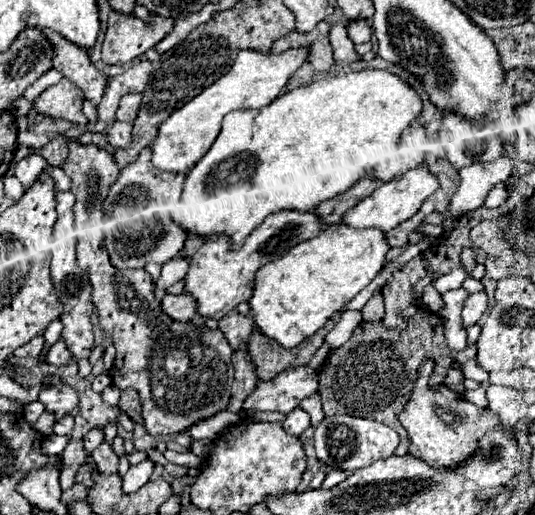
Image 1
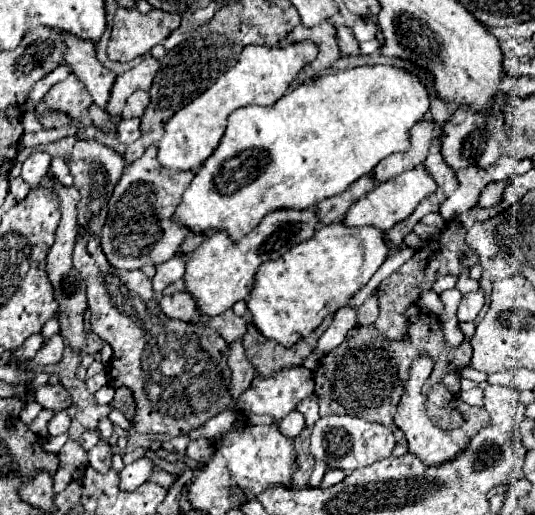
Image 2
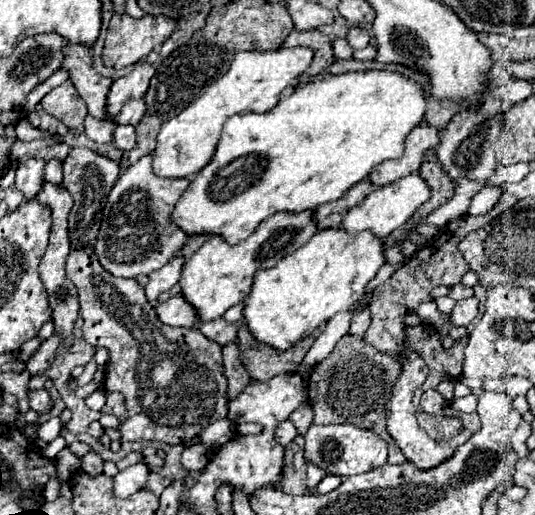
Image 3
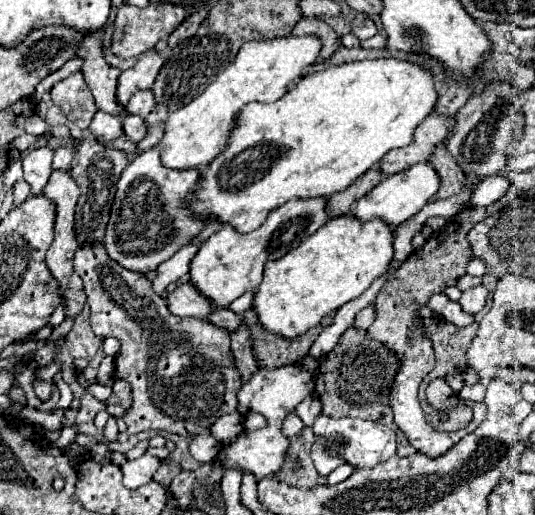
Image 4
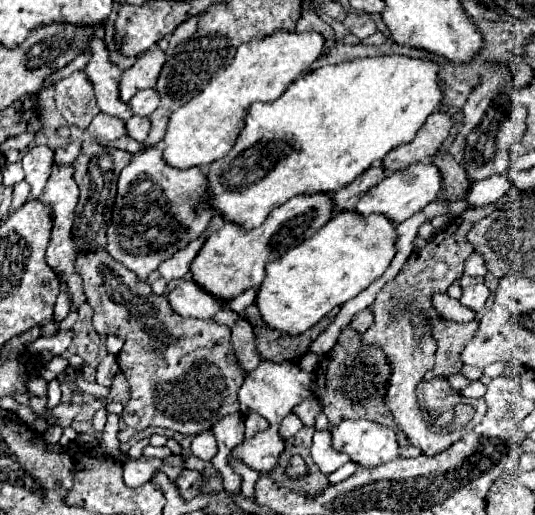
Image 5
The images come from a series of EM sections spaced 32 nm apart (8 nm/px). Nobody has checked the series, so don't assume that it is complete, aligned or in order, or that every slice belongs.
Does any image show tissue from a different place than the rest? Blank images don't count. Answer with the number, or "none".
none

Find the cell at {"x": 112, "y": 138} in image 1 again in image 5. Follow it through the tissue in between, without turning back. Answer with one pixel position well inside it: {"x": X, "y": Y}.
{"x": 138, "y": 127}

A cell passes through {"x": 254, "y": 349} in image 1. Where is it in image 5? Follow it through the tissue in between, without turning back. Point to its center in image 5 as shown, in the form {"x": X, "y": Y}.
{"x": 273, "y": 344}

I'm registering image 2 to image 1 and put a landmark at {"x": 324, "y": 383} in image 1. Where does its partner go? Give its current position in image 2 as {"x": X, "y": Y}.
{"x": 319, "y": 385}

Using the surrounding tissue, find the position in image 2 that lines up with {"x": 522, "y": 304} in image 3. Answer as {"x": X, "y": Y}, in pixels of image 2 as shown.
{"x": 529, "y": 295}

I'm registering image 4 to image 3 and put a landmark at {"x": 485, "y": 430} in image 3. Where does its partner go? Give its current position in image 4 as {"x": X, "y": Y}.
{"x": 492, "y": 421}

